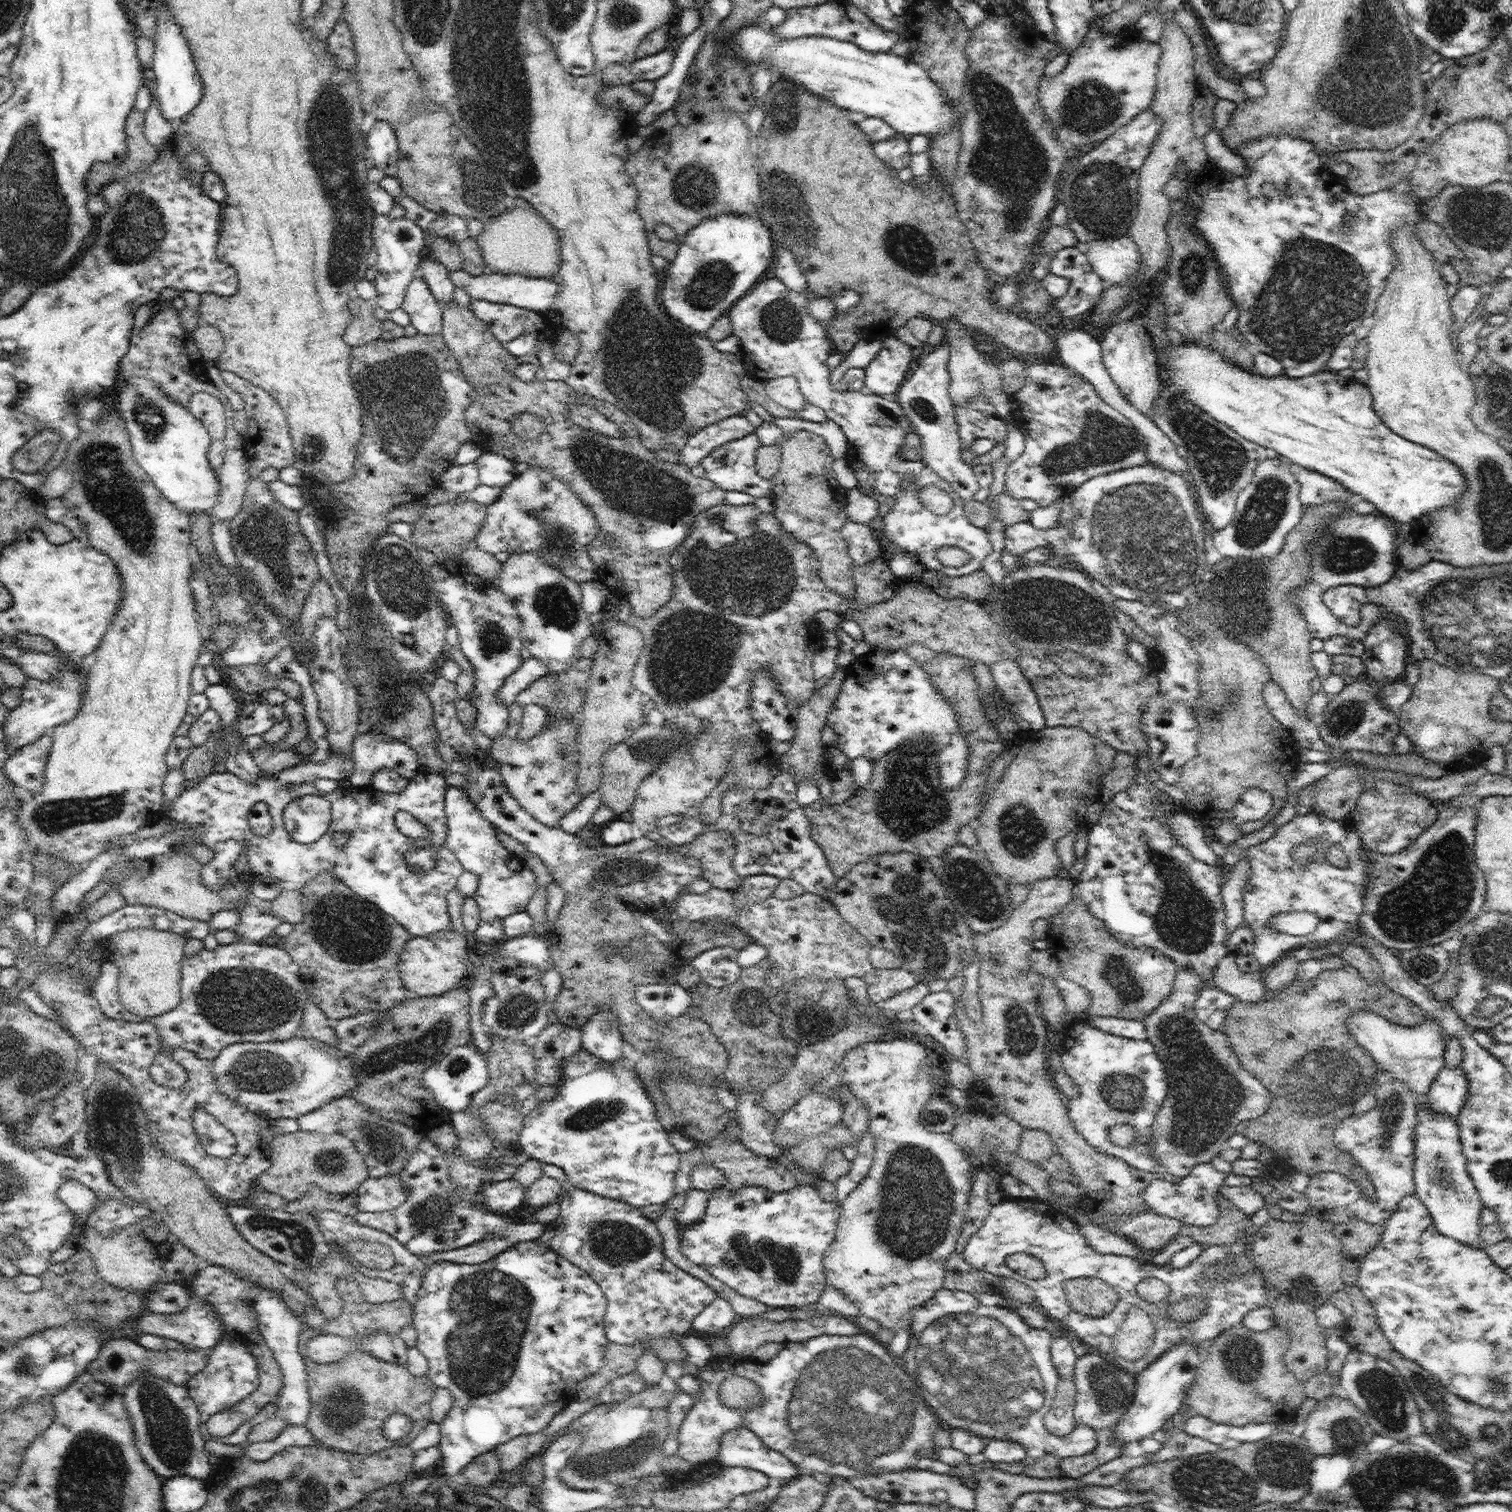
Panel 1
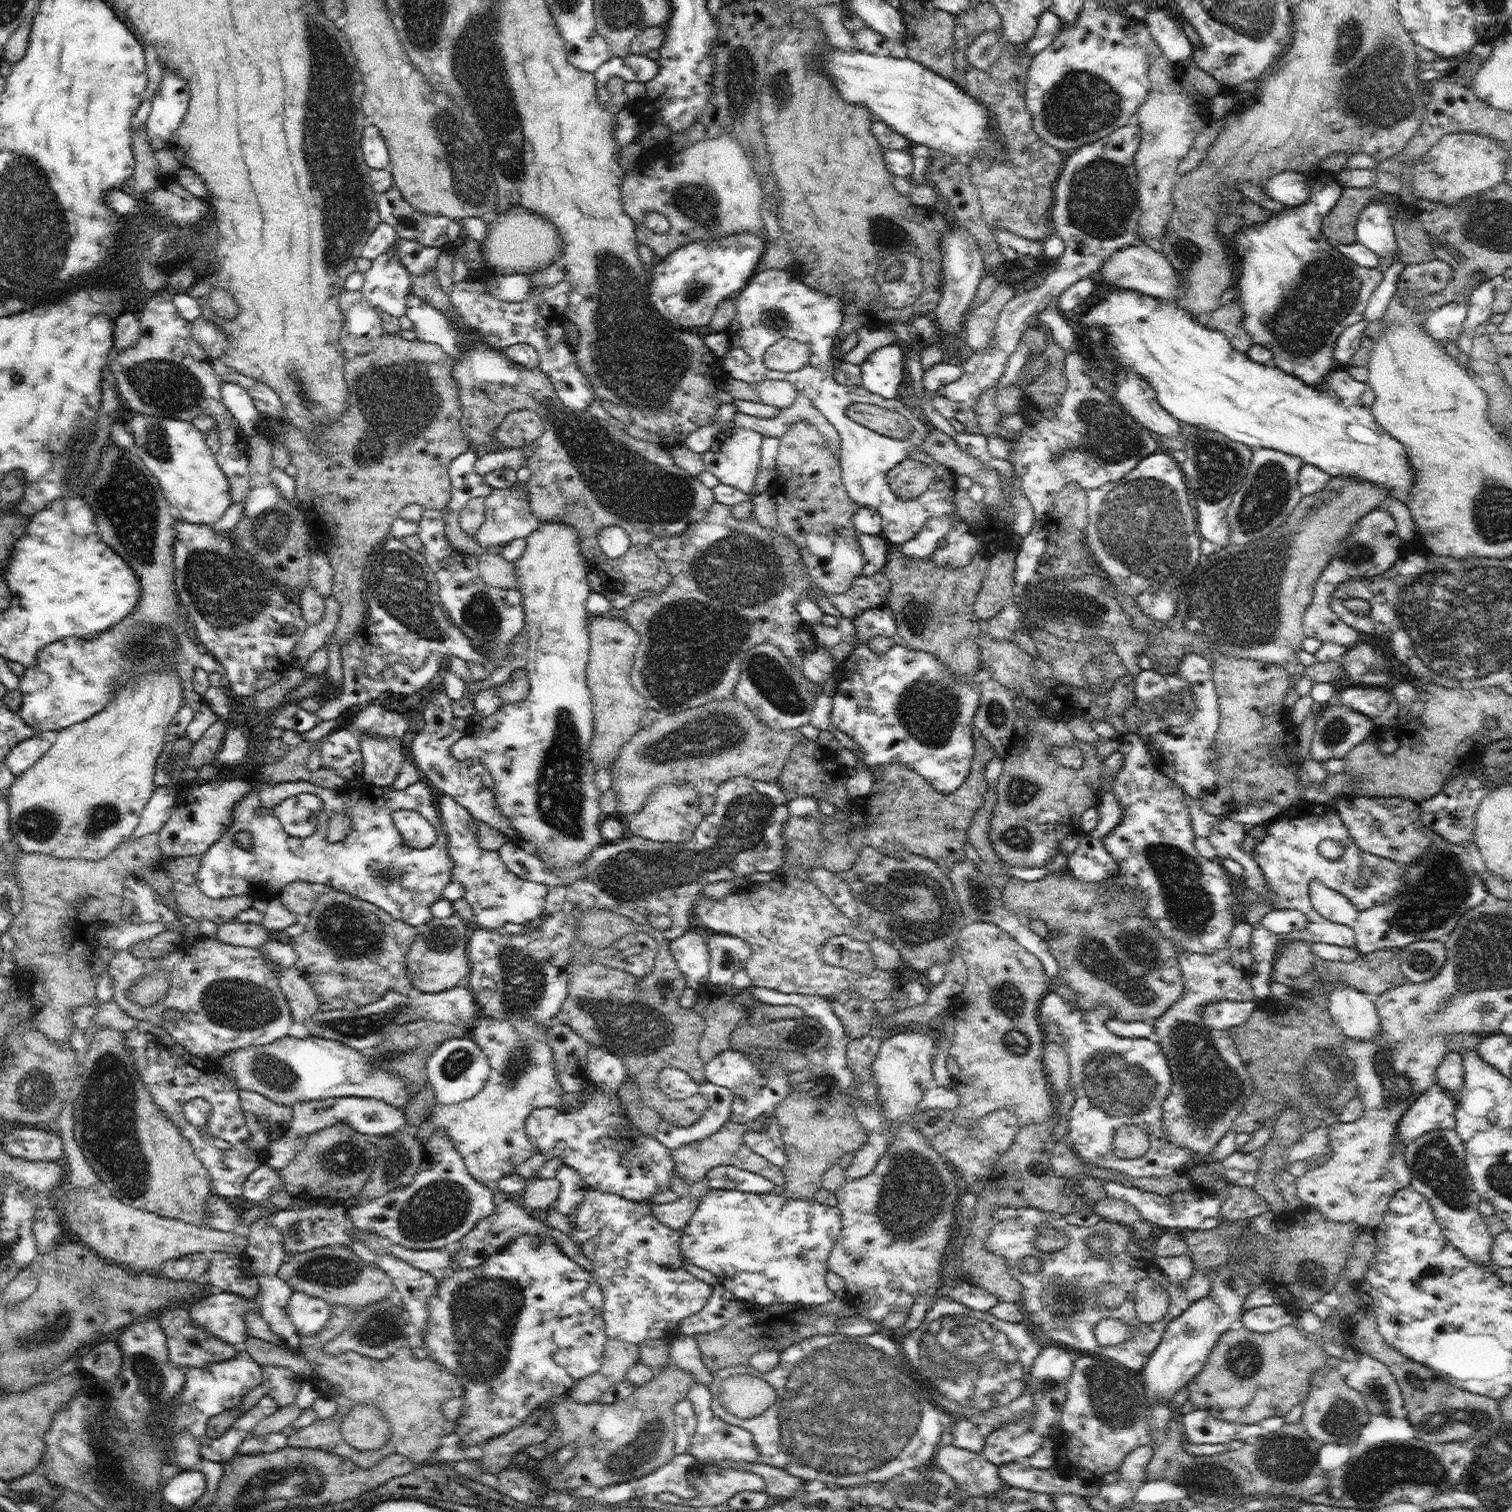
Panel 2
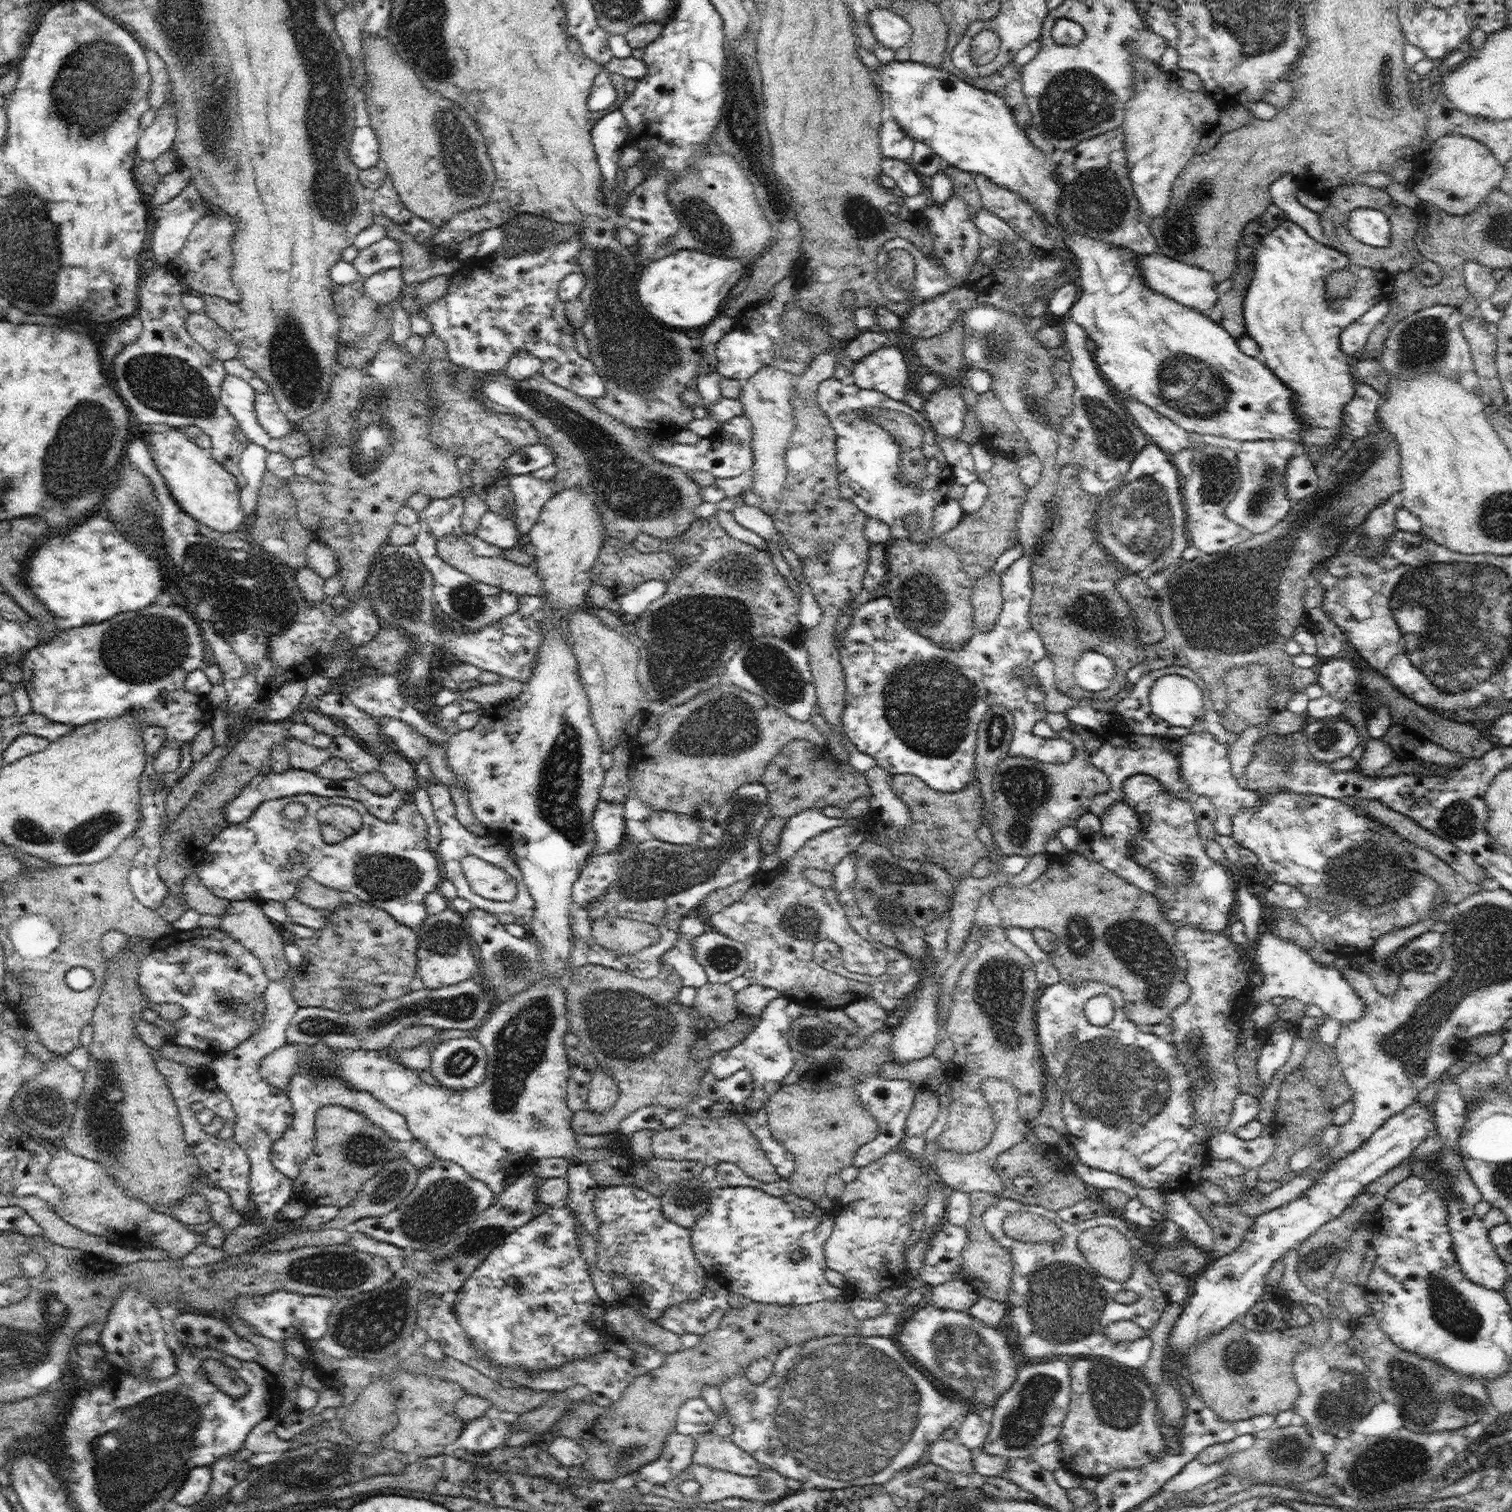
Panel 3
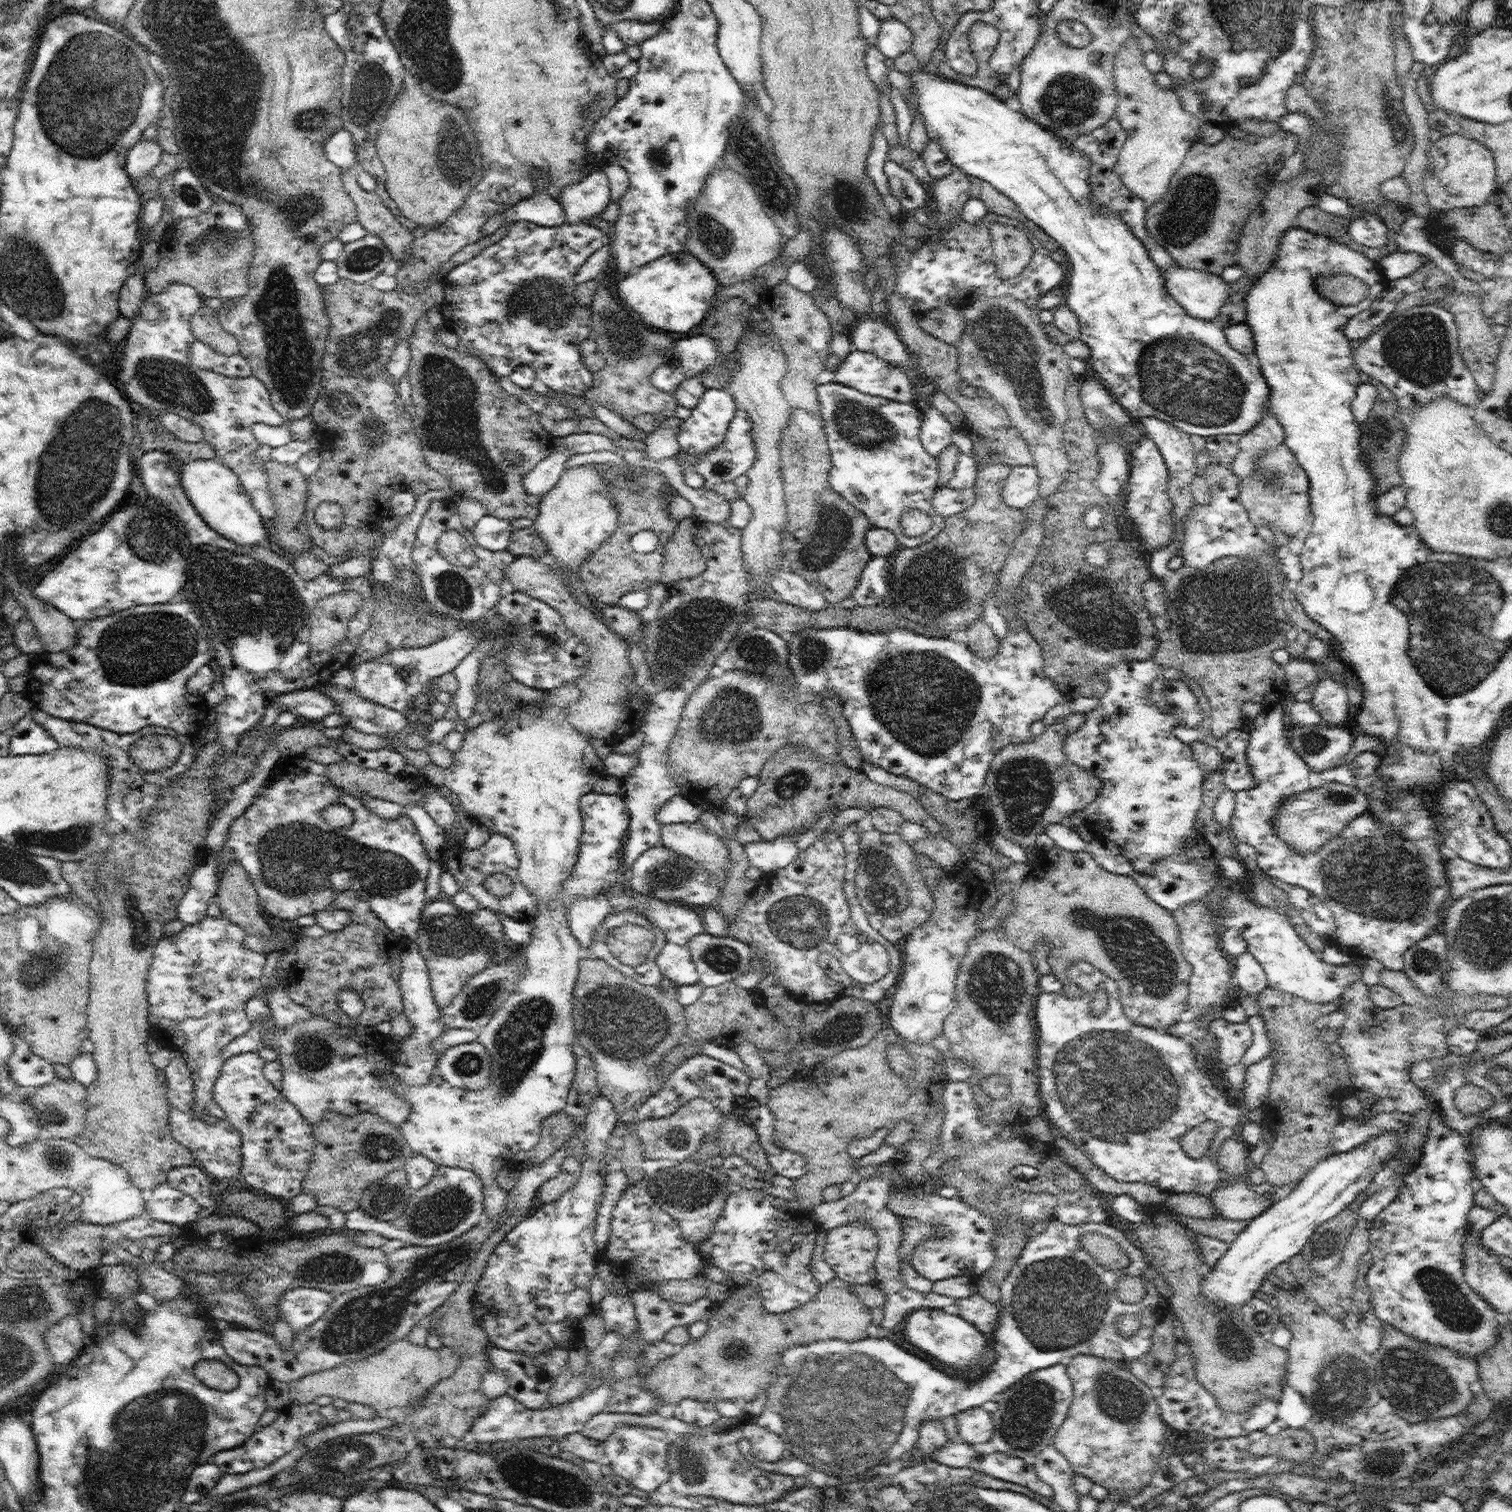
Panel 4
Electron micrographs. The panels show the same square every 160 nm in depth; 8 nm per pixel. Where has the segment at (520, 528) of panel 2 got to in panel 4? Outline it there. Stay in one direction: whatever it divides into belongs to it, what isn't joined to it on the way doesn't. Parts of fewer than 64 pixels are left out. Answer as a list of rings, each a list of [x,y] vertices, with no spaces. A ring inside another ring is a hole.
[[[487,515],[476,524],[468,535],[471,541],[484,550],[508,550],[512,522],[514,521]]]

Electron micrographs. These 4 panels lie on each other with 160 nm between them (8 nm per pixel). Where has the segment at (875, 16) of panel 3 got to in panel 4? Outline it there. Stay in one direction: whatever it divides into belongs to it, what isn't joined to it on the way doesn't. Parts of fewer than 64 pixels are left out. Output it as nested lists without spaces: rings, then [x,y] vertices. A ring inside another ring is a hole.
[[[889,18],[881,22],[877,48],[886,59],[895,60],[900,55],[910,52],[913,38],[910,28],[897,18]]]

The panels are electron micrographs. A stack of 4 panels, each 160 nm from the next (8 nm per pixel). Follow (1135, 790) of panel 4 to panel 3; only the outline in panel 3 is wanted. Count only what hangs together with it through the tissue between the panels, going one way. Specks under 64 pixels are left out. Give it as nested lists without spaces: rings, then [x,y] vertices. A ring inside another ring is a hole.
[[[1112,714],[1113,723],[1108,727],[1106,732],[1100,732],[1100,740],[1104,743],[1098,751],[1091,754],[1090,762],[1096,766],[1098,770],[1101,770],[1110,782],[1110,789],[1104,794],[1098,794],[1090,803],[1088,811],[1093,812],[1101,820],[1107,813],[1110,805],[1123,802],[1126,803],[1123,797],[1124,794],[1124,782],[1127,778],[1130,778],[1133,774],[1149,774],[1156,778],[1156,782],[1162,784],[1164,792],[1166,794],[1174,795],[1179,799],[1192,802],[1195,798],[1192,791],[1188,789],[1186,780],[1181,776],[1181,770],[1179,767],[1179,758],[1176,753],[1172,754],[1166,747],[1166,738],[1162,738],[1156,734],[1144,735],[1138,734],[1133,731],[1124,721],[1123,718],[1117,718],[1117,715]]]

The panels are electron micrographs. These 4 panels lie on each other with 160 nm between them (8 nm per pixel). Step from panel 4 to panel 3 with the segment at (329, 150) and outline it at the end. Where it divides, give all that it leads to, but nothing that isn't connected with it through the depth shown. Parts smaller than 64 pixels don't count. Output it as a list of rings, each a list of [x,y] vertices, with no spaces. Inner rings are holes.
[[[370,125],[354,129],[348,158],[358,170],[381,165],[380,141],[376,131]]]

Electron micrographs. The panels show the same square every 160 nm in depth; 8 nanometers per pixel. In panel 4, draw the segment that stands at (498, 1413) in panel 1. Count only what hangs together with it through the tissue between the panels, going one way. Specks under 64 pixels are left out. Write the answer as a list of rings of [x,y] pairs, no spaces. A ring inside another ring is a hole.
[[[599,1096],[589,1106],[585,1116],[581,1137],[585,1142],[586,1154],[583,1156],[577,1183],[569,1188],[558,1200],[540,1205],[514,1226],[488,1257],[486,1270],[476,1283],[473,1295],[473,1317],[478,1327],[482,1327],[492,1344],[506,1350],[536,1356],[545,1350],[552,1350],[559,1344],[572,1340],[572,1334],[580,1330],[580,1318],[593,1312],[590,1301],[590,1281],[595,1276],[599,1262],[600,1249],[595,1243],[595,1226],[598,1207],[603,1197],[604,1179],[607,1172],[603,1160],[609,1147],[619,1117],[612,1101]]]

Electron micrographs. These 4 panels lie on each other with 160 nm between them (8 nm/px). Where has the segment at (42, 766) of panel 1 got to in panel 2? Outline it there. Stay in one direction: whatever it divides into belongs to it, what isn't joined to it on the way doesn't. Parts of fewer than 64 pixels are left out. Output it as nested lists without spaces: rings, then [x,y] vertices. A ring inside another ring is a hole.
[[[38,735],[23,740],[16,746],[13,746],[8,753],[5,760],[6,766],[18,778],[46,754],[51,744],[48,740],[40,739]]]

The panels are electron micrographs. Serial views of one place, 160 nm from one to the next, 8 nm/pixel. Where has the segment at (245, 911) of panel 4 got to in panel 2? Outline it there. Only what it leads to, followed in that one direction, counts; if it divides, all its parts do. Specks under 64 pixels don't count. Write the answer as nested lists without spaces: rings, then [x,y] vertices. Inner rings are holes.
[[[234,918],[224,925],[219,925],[216,938],[222,942],[236,946],[247,946],[259,949],[269,938],[270,930],[266,930],[261,924],[240,922]],[[296,966],[290,969],[281,967],[278,984],[288,1000],[294,1022],[306,1023],[318,1013],[318,996]]]

